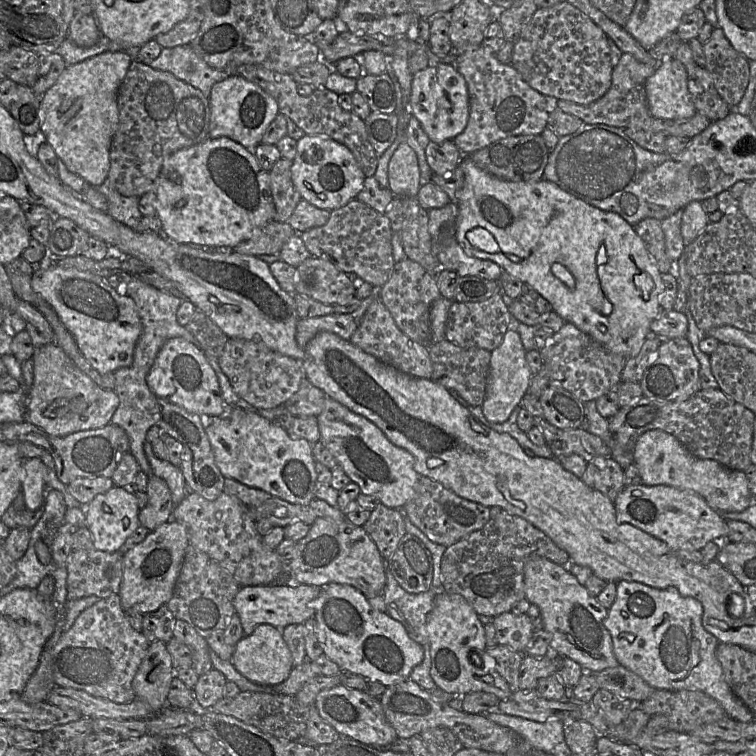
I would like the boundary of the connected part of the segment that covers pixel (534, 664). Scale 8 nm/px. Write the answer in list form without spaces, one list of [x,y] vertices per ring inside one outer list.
[[[549,649],[545,656],[524,654],[518,676],[519,689],[536,690],[539,680],[556,673],[563,657],[553,649]]]

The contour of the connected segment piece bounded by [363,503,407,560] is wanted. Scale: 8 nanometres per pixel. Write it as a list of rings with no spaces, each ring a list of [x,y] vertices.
[[[381,503],[371,511],[363,528],[375,542],[385,560],[391,557],[400,540],[407,533],[398,510]]]

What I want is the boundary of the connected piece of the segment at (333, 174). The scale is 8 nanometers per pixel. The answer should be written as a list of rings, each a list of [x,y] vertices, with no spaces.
[[[307,134],[296,145],[297,153],[291,165],[291,178],[303,200],[317,208],[333,211],[357,199],[366,176],[346,146],[328,137]]]

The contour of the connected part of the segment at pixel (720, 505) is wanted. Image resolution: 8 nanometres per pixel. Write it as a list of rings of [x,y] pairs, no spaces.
[[[663,430],[643,433],[637,439],[632,454],[633,463],[638,468],[644,485],[667,485],[694,491],[712,509],[722,512],[742,512],[753,503],[754,497],[744,471],[729,469],[715,460],[693,456],[675,436]]]

